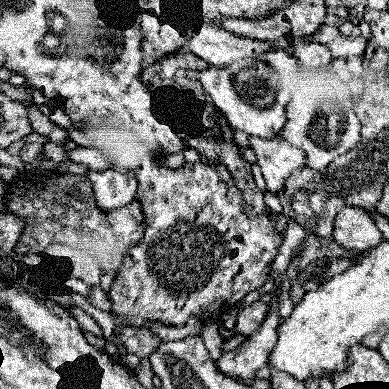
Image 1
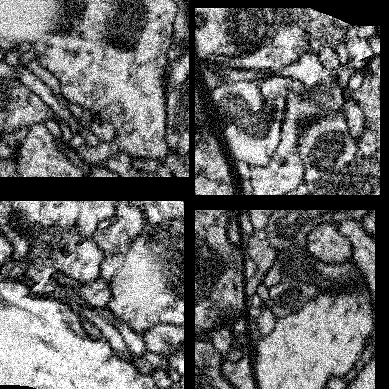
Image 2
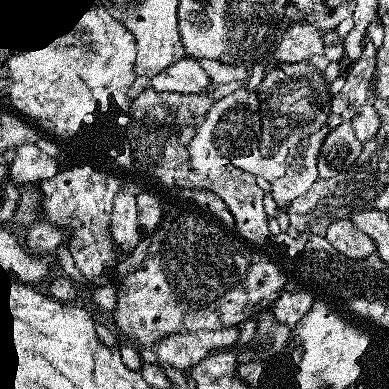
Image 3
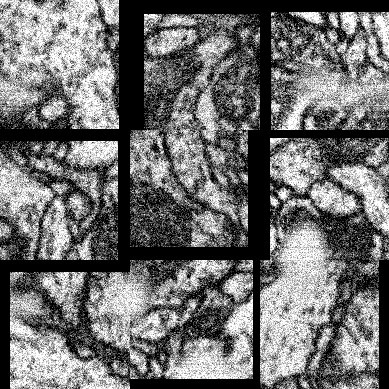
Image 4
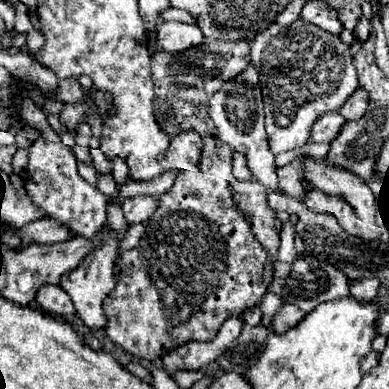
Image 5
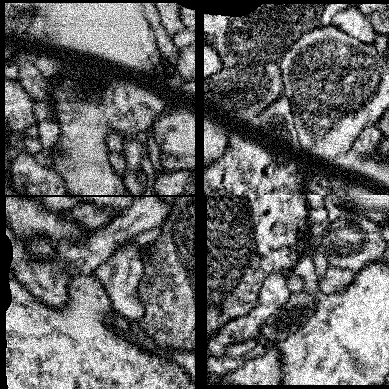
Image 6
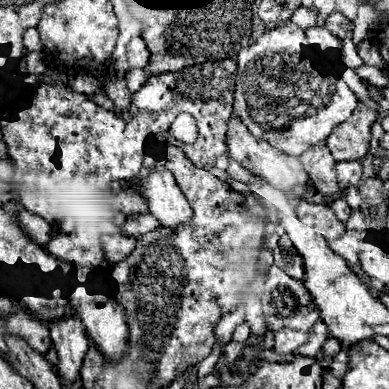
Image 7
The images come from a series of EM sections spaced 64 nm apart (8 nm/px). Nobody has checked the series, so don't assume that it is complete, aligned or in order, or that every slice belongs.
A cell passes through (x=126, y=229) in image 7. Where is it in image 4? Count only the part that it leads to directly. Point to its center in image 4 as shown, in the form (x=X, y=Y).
(x=80, y=206)

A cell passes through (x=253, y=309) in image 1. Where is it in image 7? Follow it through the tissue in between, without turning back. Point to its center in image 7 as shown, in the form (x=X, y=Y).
(x=286, y=341)

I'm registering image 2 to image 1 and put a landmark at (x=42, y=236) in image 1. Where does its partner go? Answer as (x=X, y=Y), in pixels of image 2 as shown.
(x=25, y=261)

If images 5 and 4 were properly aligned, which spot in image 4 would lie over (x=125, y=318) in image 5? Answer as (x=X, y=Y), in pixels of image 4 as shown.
(x=107, y=323)

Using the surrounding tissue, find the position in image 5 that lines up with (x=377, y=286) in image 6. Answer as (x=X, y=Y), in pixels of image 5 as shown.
(x=335, y=328)

